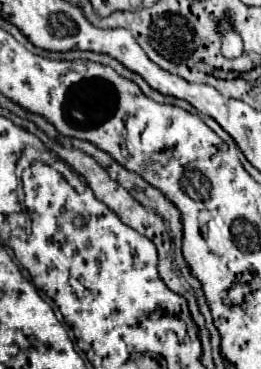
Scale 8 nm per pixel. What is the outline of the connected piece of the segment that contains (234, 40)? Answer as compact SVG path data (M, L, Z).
M226 29L222 35L222 55L228 59L234 59L234 57L240 57L242 53L244 53L244 45L240 35L232 29Z

